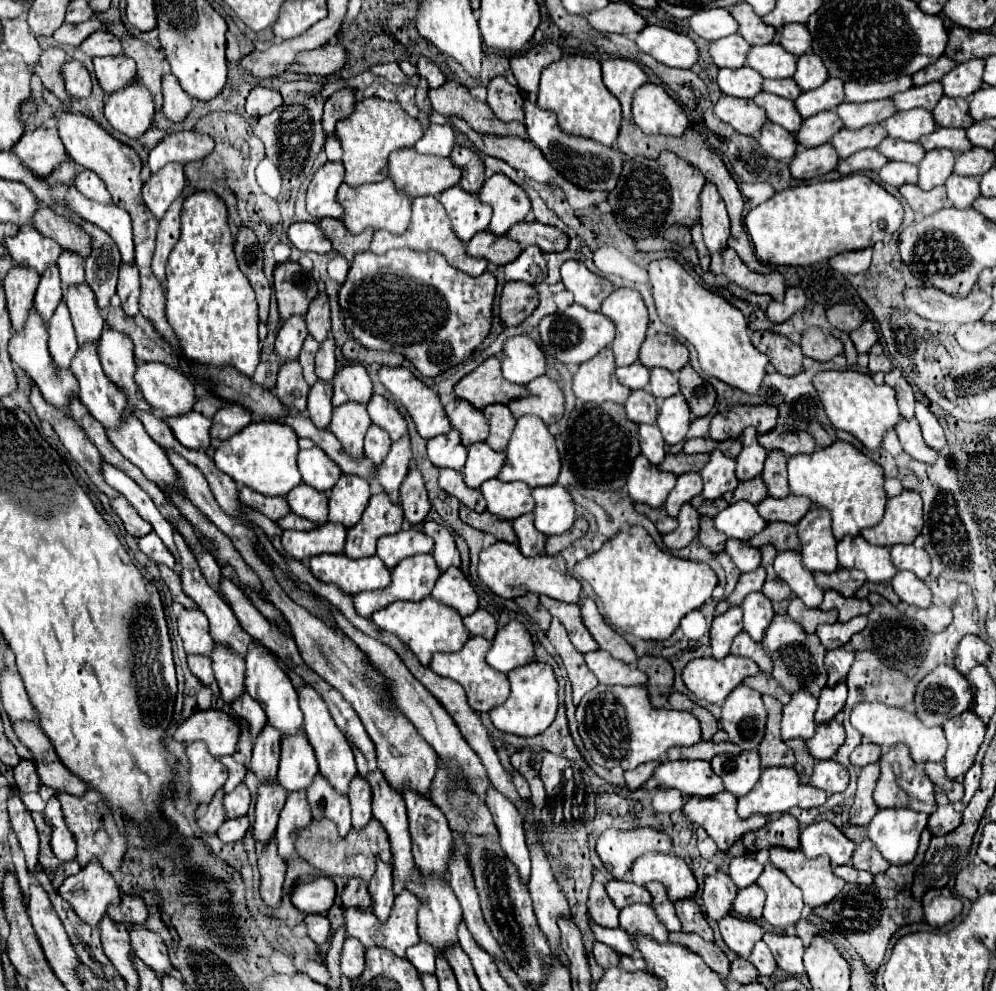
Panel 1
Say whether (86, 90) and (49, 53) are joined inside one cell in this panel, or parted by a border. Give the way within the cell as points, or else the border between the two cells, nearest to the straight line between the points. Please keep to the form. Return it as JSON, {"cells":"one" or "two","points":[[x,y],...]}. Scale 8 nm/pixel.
{"cells":"two","points":[[69,57],[67,59],[67,63],[65,63],[63,67],[63,77],[66,90],[68,91],[68,94],[71,97]]}

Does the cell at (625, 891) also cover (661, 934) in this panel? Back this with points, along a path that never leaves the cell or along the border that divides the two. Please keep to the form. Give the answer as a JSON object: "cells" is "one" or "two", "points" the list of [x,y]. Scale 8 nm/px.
{"cells":"two","points":[[619,909],[637,903],[651,904]]}

